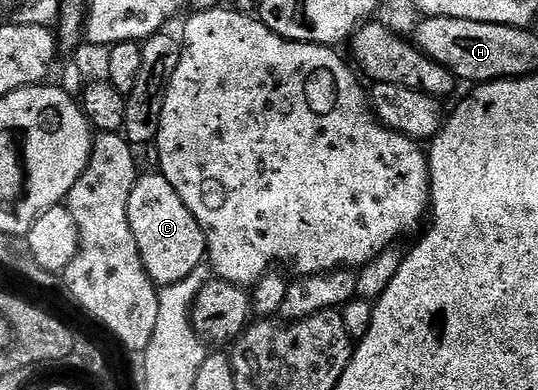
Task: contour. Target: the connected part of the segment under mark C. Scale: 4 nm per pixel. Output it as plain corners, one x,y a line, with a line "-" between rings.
141,175
137,179
134,190
130,190
128,217
134,242
138,242
138,254
142,254
142,266
146,266
146,274
156,285
182,282
182,278
205,263
208,243
202,226
198,226
194,214
186,210
186,202
178,198
178,190
164,176

